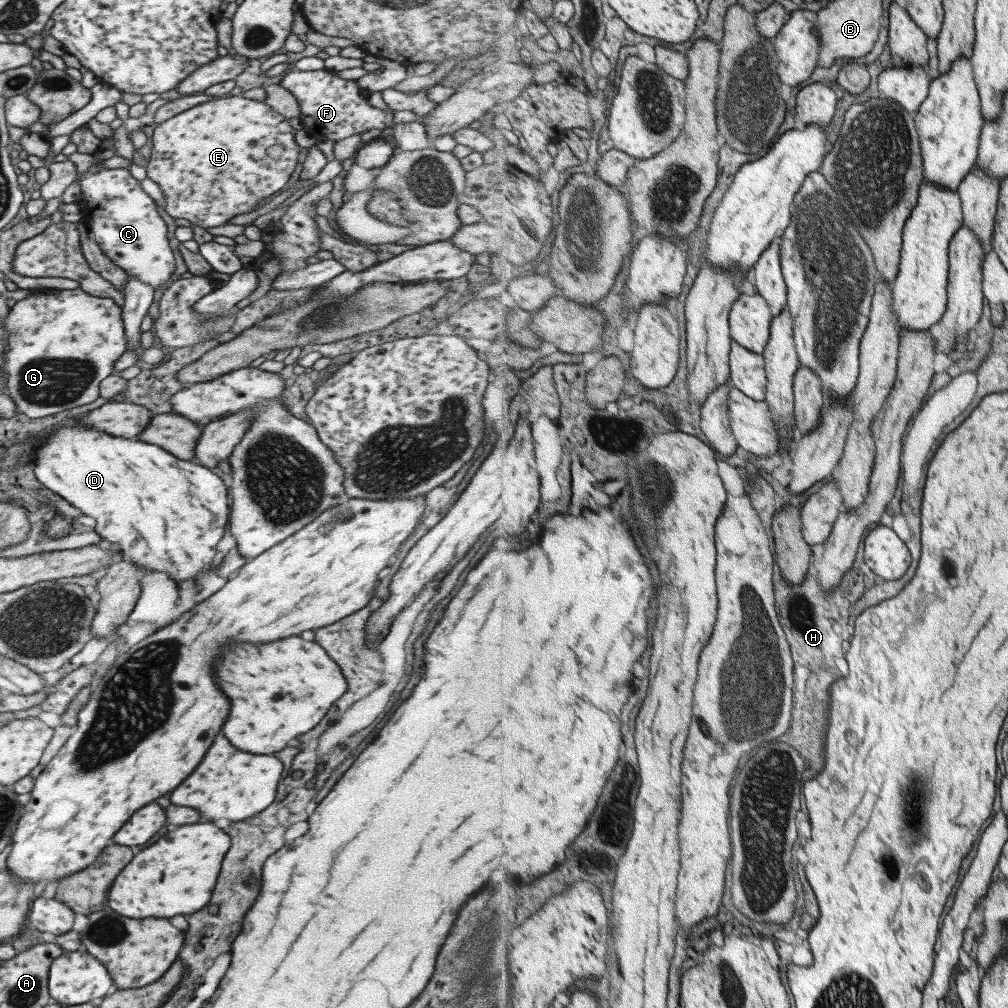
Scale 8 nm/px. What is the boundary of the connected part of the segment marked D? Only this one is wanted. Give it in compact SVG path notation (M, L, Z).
M76 417L70 422L48 433L42 444L35 446L30 462L35 478L73 508L78 508L82 515L94 518L94 531L101 540L115 544L123 560L147 571L167 572L176 584L183 580L194 581L205 566L213 564L213 556L217 554L217 542L223 536L230 515L228 487L212 469L175 458L153 443L105 434L95 427L77 423Z

